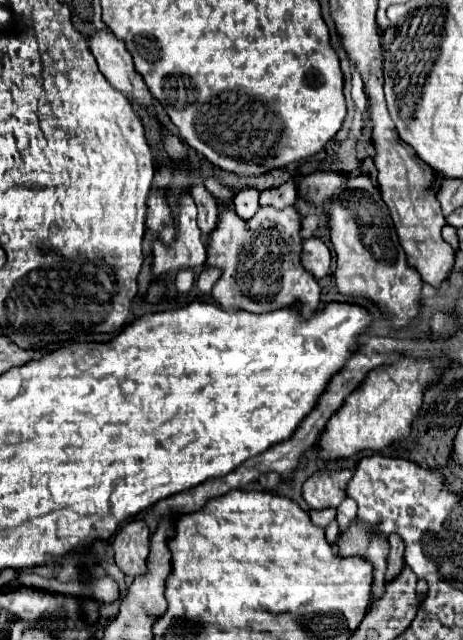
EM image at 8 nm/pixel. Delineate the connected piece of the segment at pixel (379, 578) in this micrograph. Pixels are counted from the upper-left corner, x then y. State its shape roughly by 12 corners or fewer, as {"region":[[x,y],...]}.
{"region":[[355,517],[335,543],[375,565],[373,599],[385,589],[387,537]]}

